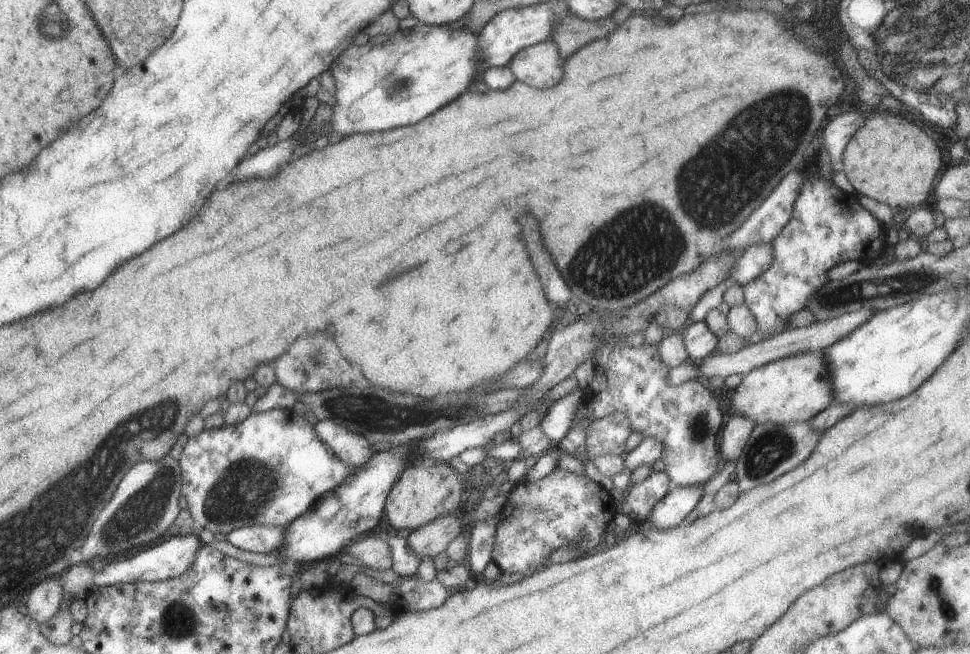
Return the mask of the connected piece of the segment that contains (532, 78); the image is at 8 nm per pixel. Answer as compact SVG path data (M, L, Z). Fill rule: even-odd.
M547 39L522 48L507 64L511 74L533 88L551 88L561 80L561 55L557 45Z

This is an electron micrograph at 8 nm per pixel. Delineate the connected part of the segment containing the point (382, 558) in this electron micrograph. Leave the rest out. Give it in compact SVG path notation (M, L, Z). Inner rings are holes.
M363 537L358 541L349 542L343 552L352 554L359 560L359 567L368 567L372 570L387 570L392 565L390 548L387 540L379 537Z

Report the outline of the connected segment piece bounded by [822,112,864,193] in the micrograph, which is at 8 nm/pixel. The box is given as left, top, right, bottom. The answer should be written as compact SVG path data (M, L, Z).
M857 112L839 114L833 119L826 120L823 124L822 142L830 158L832 181L837 188L846 193L854 193L854 190L843 170L844 148L855 134L855 131L863 125L863 116L857 114Z

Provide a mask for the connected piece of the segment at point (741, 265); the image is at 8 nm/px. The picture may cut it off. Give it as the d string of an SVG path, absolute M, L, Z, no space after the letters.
M770 242L748 246L734 262L734 266L730 270L730 277L739 286L742 286L752 278L765 272L771 266L771 263L772 244Z

